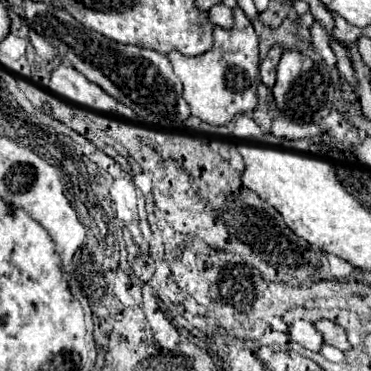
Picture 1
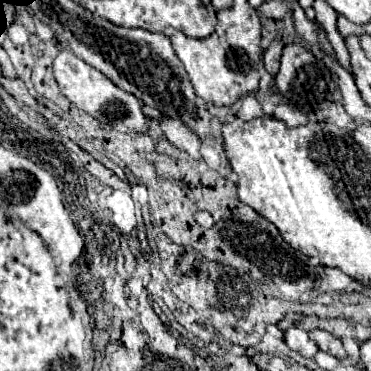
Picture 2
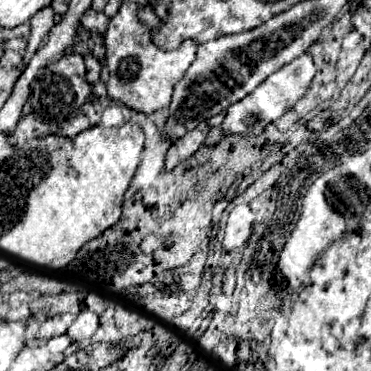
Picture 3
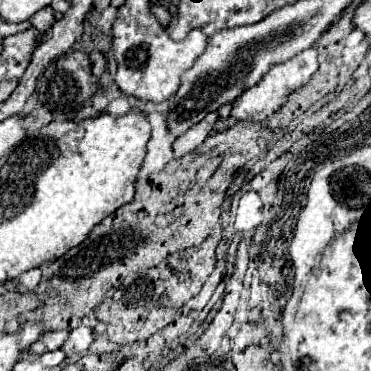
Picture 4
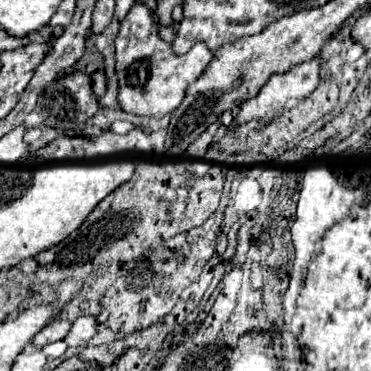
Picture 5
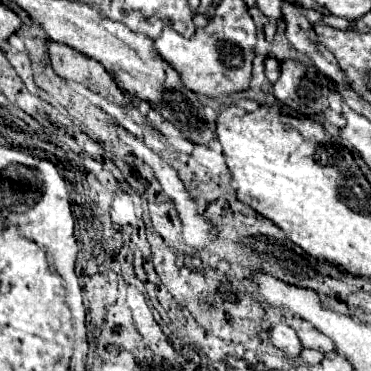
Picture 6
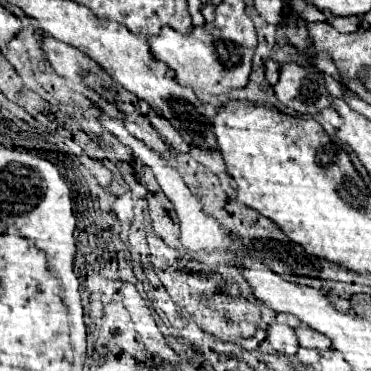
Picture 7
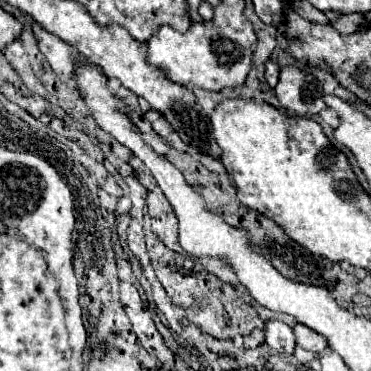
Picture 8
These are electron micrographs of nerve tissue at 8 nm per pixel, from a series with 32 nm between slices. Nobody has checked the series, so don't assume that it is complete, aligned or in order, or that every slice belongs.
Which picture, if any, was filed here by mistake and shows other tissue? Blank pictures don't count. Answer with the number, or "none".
none

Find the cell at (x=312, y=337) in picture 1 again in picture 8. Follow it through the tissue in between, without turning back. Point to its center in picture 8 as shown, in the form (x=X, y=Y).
(x=280, y=337)

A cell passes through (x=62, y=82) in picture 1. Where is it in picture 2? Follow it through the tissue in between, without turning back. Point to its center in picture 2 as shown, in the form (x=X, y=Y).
(x=90, y=90)

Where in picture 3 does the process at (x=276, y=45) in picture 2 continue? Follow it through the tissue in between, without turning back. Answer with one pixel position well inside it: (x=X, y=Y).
(x=92, y=65)

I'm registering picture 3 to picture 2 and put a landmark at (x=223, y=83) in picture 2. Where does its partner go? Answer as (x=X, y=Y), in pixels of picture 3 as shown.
(x=141, y=93)

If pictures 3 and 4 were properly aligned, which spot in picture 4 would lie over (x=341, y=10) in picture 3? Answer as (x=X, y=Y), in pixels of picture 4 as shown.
(x=344, y=6)

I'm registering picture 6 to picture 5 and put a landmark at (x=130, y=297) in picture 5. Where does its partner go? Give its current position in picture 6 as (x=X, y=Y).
(x=240, y=310)

